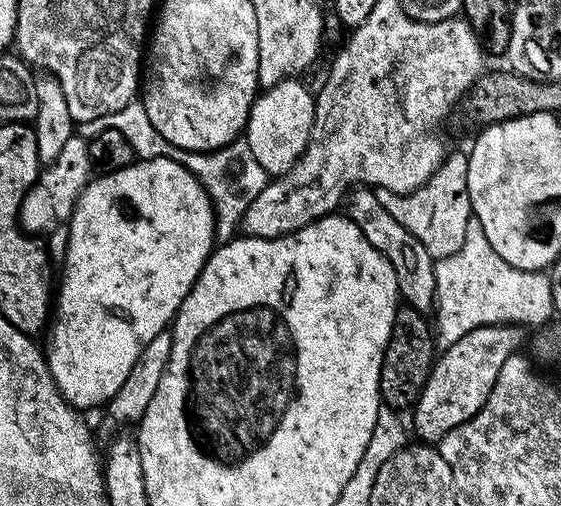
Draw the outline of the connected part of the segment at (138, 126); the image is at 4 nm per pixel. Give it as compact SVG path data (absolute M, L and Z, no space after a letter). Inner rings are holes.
M137 99L129 101L127 107L123 107L117 113L109 114L107 121L112 128L117 129L127 138L127 143L131 143L134 154L138 158L150 161L156 157L166 157L187 167L187 171L195 175L197 182L209 193L213 204L213 215L217 219L217 226L213 228L213 240L217 245L226 245L238 236L247 207L255 203L259 191L263 191L263 187L271 180L271 174L263 171L259 159L255 159L251 147L244 139L232 141L230 145L224 145L206 153L175 147L175 143L167 143L167 139L163 139L163 135L159 135L159 131L151 127L151 119L147 119L144 104Z

